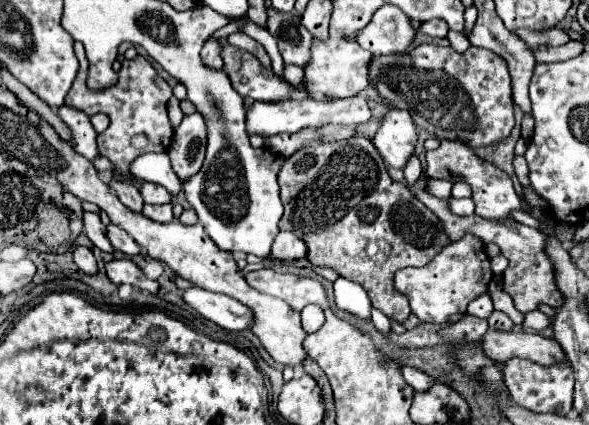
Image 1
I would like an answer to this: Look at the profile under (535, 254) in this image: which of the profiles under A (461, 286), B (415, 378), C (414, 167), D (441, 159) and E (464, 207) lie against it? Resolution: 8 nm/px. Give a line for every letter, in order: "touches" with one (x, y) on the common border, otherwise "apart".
A: touches (472, 234)
B: apart
C: touches (415, 180)
D: touches (489, 218)
E: touches (455, 212)

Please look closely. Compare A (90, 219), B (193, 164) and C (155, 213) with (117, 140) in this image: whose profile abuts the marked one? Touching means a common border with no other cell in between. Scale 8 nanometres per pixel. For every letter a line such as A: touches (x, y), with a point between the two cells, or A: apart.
A: apart
B: touches (170, 141)
C: apart

